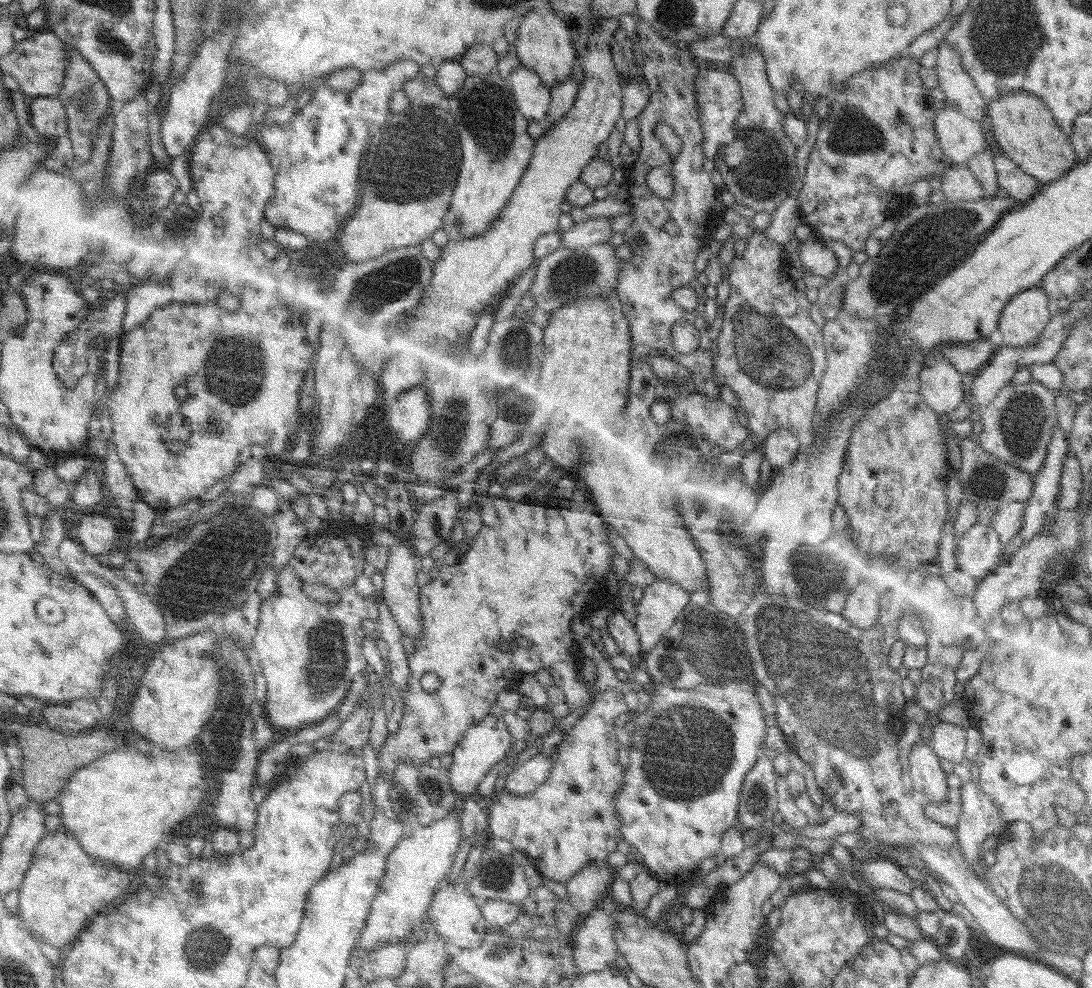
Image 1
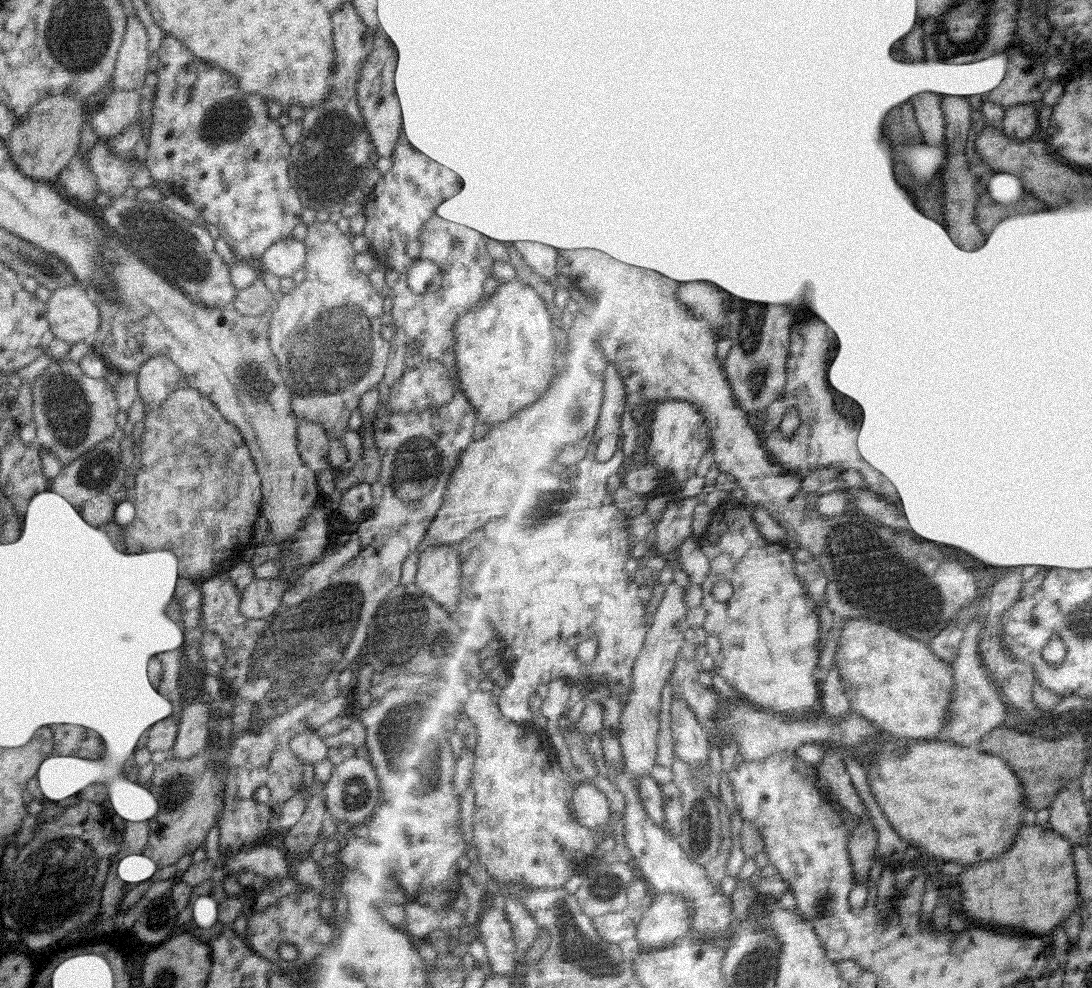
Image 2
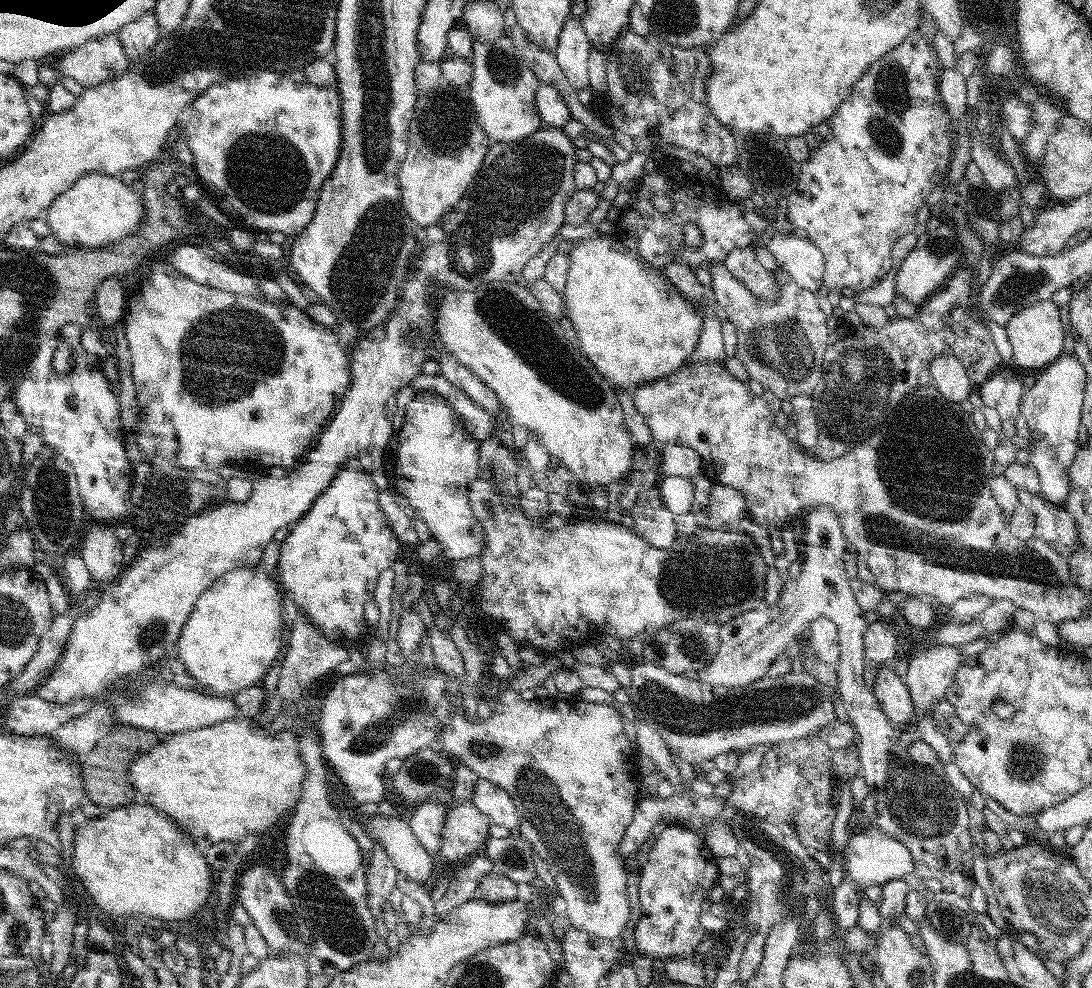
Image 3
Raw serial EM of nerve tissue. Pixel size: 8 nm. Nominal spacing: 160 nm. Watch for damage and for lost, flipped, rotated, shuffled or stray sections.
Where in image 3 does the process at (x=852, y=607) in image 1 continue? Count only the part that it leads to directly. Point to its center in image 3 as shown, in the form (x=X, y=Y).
(x=824, y=636)

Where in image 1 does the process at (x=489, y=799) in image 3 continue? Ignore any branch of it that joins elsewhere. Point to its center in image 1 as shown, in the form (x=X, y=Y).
(x=525, y=779)

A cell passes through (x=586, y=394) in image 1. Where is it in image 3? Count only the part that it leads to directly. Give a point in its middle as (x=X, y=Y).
(x=631, y=332)

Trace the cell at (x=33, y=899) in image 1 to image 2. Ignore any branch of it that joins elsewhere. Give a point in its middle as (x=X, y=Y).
(x=1033, y=887)

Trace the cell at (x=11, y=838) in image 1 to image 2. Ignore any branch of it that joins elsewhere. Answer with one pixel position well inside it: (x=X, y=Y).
(x=1069, y=818)

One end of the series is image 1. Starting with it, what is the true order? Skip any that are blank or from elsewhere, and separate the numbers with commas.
1, 2, 3

